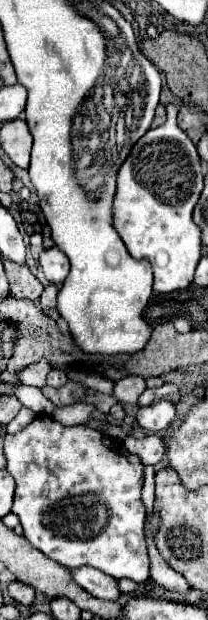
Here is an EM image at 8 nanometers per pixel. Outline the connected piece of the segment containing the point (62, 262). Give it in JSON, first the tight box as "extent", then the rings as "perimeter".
{"extent":[39,247,69,285],"perimeter":[[[51,247],[51,249],[45,249],[39,257],[39,265],[45,273],[45,277],[55,283],[55,285],[61,285],[69,273],[69,259],[65,257],[63,251],[59,251],[57,247]]]}

